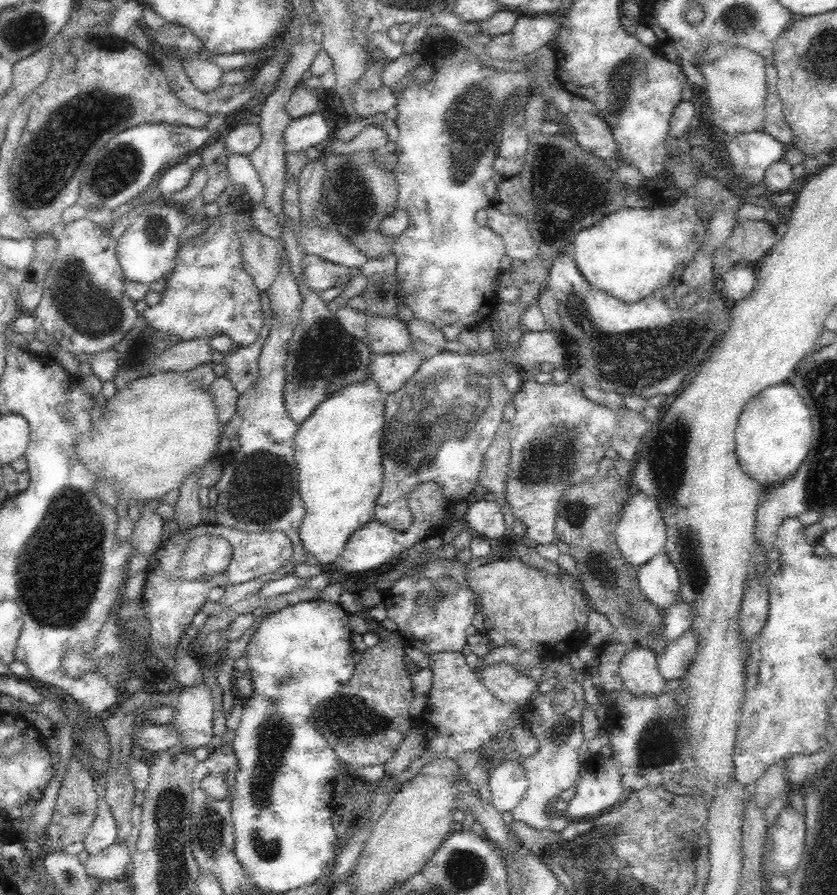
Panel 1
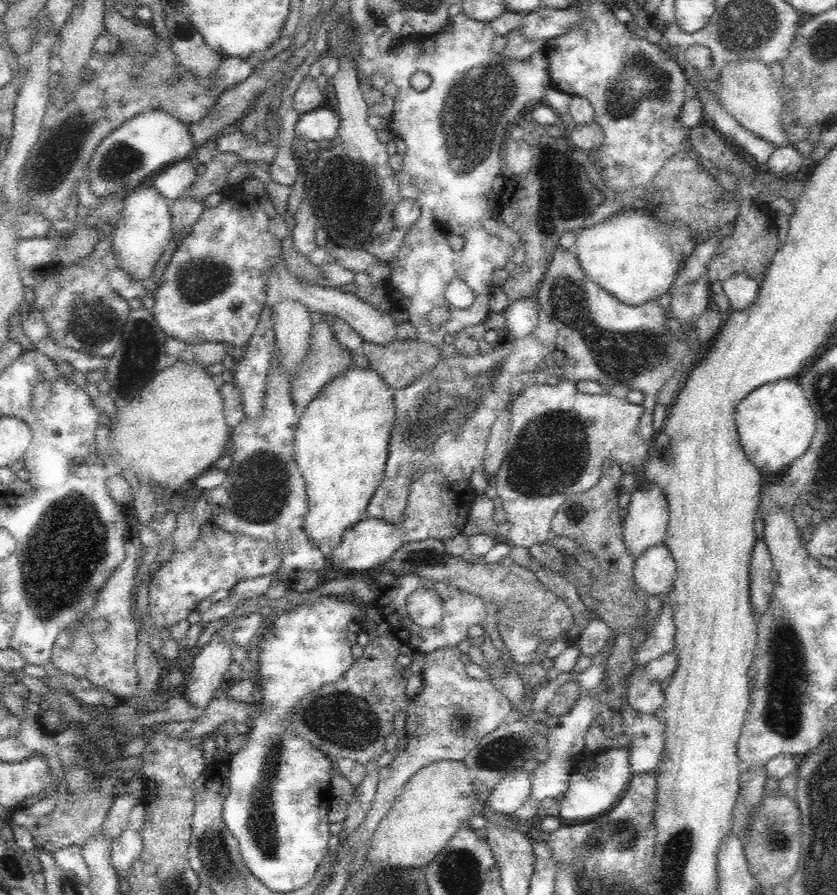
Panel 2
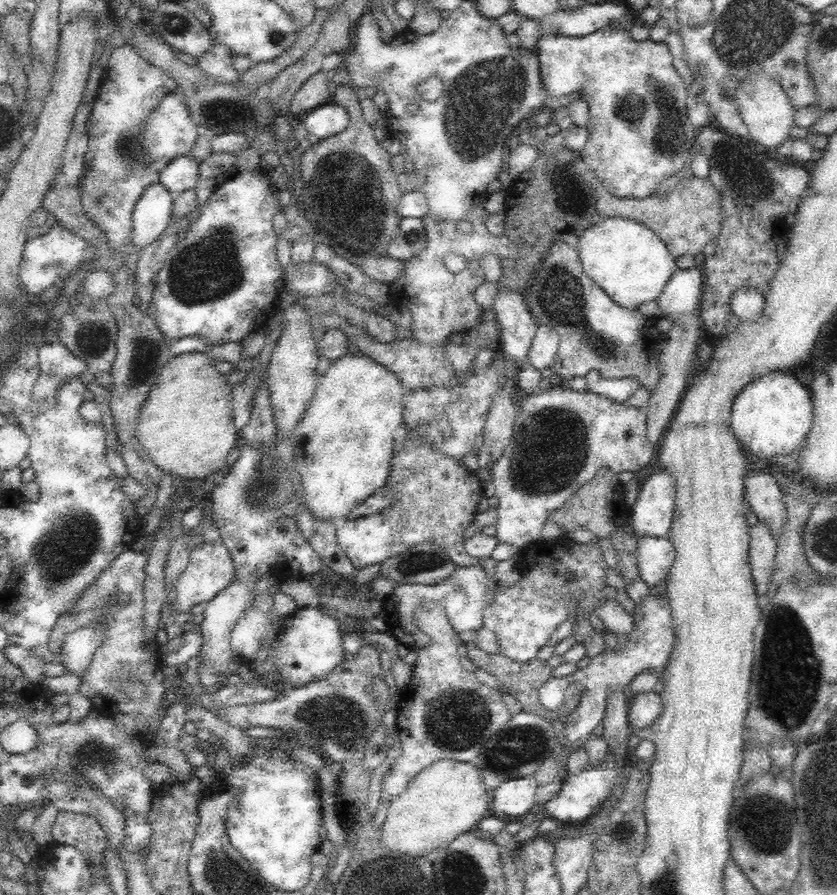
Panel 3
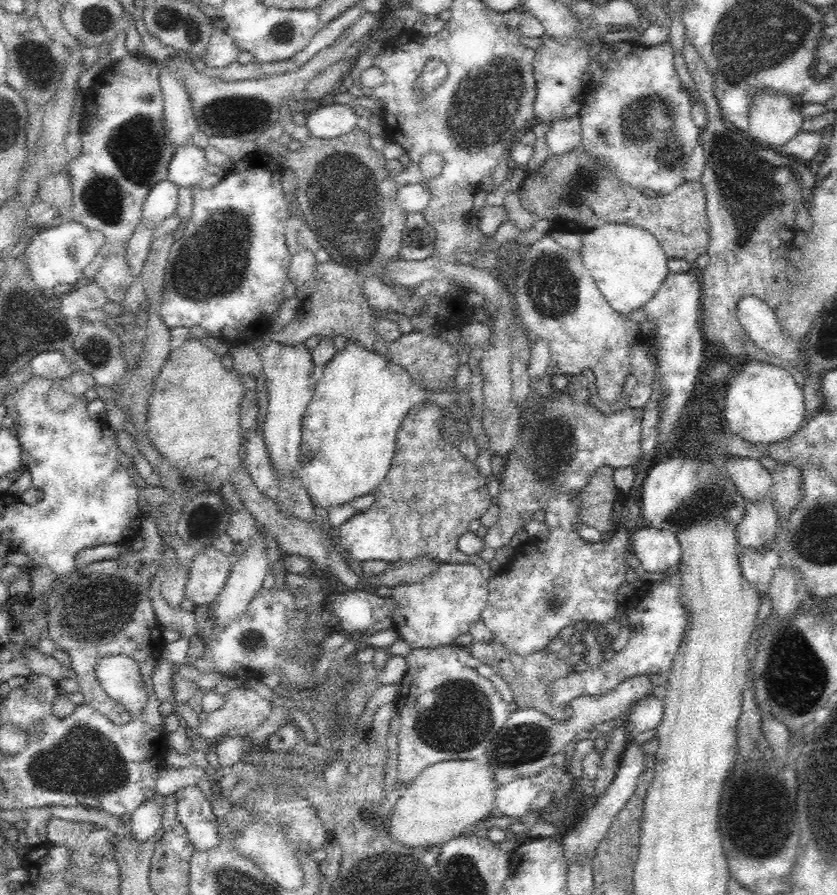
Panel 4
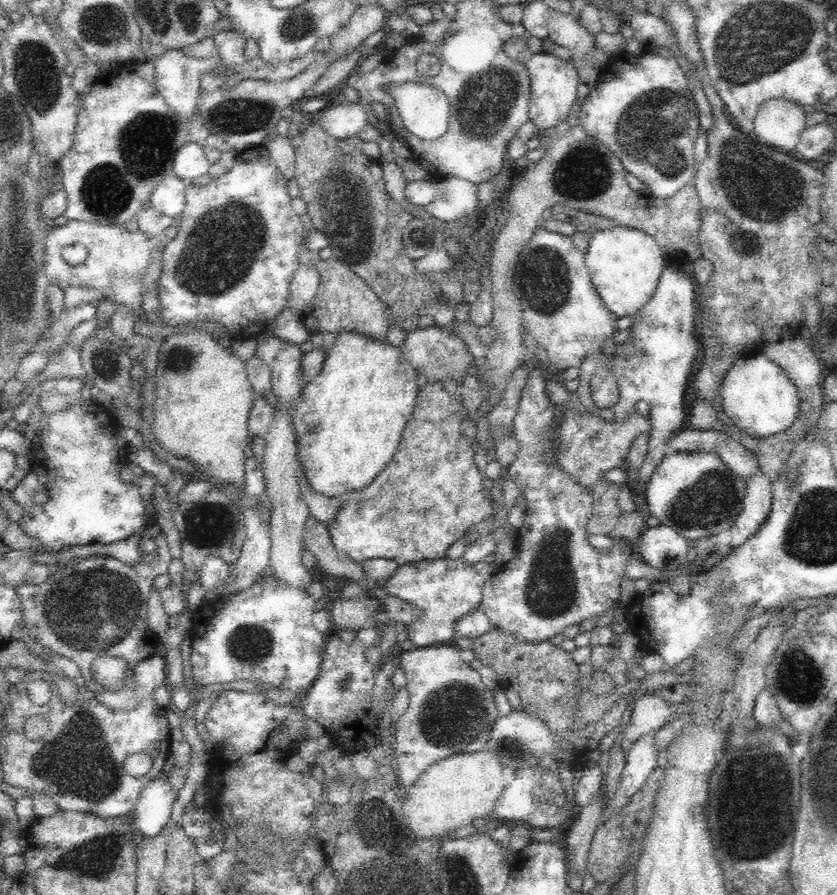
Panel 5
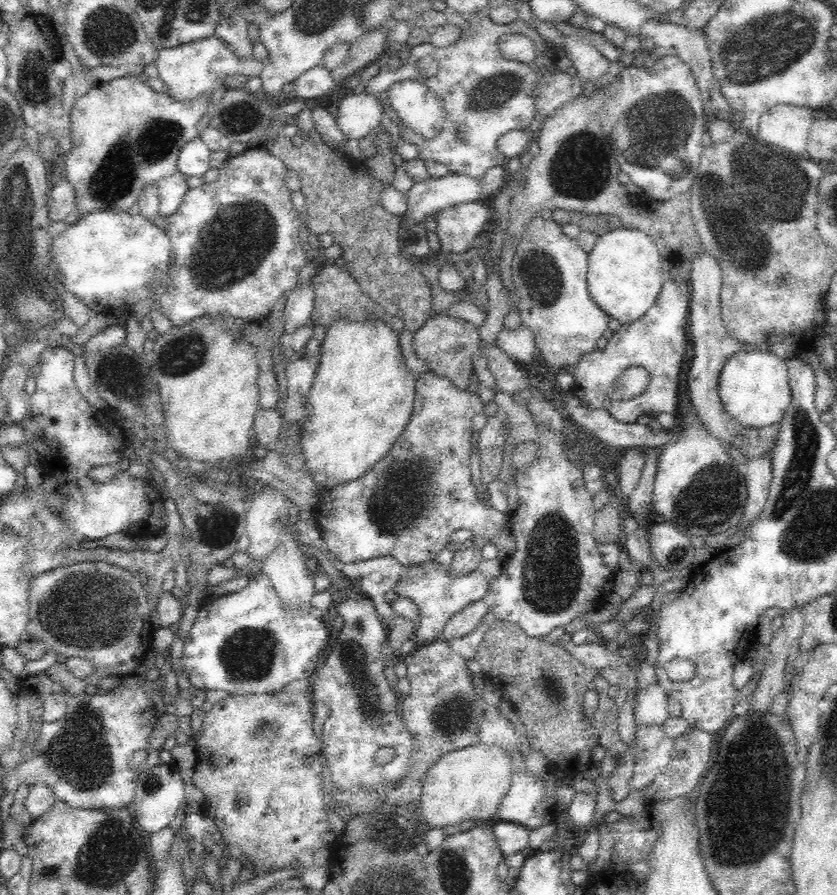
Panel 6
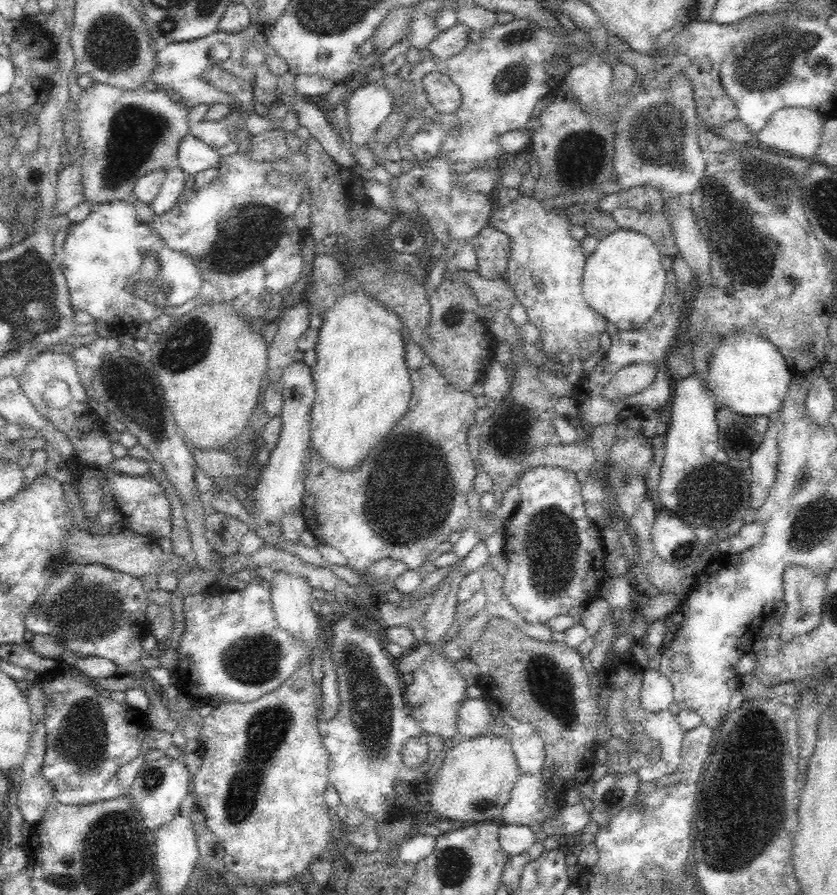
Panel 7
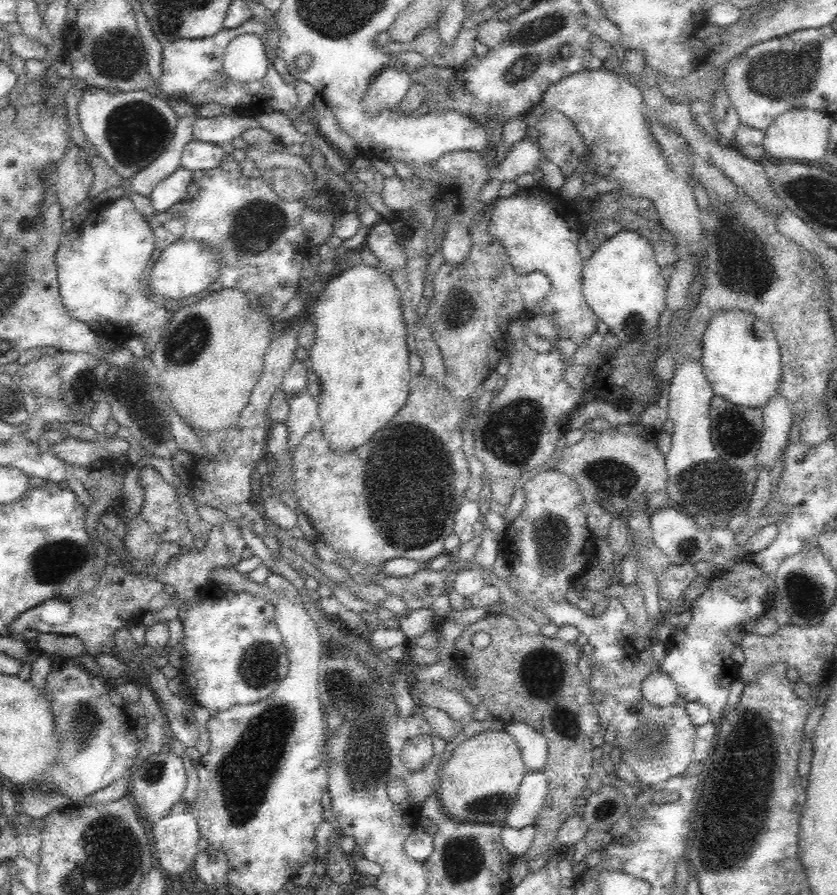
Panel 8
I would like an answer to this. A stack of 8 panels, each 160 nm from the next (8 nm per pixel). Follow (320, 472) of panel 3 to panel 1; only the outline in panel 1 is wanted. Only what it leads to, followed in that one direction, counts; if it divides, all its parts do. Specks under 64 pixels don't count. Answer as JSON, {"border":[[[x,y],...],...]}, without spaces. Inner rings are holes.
{"border":[[[368,377],[333,392],[321,402],[295,434],[294,457],[299,471],[299,494],[305,516],[299,537],[310,557],[322,564],[333,563],[344,550],[348,539],[356,530],[374,519],[383,480],[384,397],[378,385]]]}

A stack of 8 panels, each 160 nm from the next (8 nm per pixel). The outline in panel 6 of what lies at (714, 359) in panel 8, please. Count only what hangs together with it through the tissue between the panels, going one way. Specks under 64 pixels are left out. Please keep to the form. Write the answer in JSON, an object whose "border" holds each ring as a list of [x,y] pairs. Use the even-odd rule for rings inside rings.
{"border":[[[747,347],[732,355],[720,373],[719,397],[724,410],[736,419],[744,428],[766,428],[769,424],[778,424],[791,407],[792,393],[789,387],[788,367],[785,360],[772,354],[770,351]]]}

